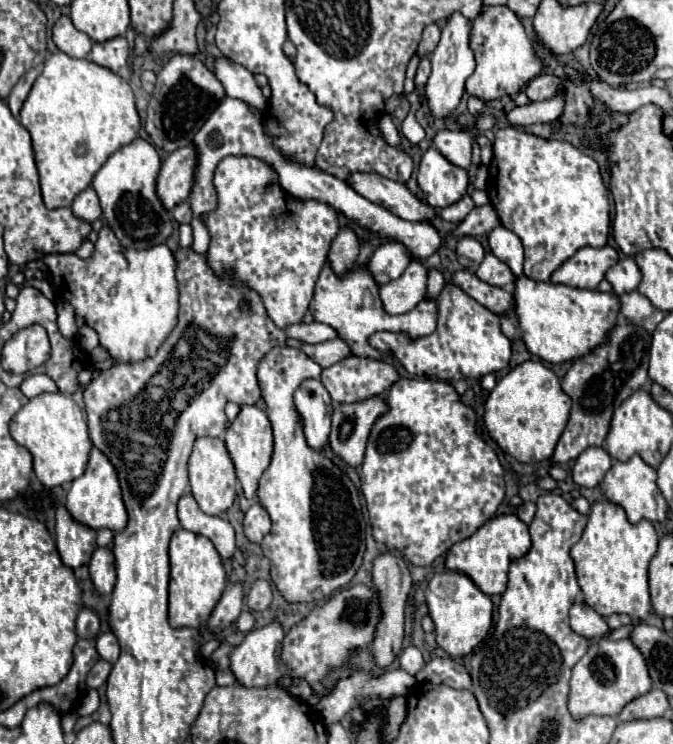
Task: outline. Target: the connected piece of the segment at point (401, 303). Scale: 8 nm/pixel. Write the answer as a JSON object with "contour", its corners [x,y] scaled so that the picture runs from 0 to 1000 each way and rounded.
{"contour":[[[612,349],[600,368],[588,376],[579,376],[565,387],[565,401],[577,422],[600,422],[618,414],[633,398],[636,360],[624,349]]]}

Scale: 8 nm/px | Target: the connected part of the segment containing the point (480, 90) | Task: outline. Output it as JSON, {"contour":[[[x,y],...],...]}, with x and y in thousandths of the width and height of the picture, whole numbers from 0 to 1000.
{"contour":[[[719,8],[701,32],[704,38],[698,59],[707,70],[707,94],[692,108],[692,124],[698,129],[713,134],[761,129],[808,94],[808,86],[796,75],[776,27],[755,8]]]}

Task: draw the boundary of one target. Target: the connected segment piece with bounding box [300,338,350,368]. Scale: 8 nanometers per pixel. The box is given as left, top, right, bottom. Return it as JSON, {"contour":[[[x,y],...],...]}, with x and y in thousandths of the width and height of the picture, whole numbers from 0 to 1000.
{"contour":[[[502,454],[490,457],[490,460],[475,460],[475,462],[449,462],[446,470],[455,478],[461,478],[467,487],[473,487],[478,495],[493,492],[520,476],[517,465]]]}

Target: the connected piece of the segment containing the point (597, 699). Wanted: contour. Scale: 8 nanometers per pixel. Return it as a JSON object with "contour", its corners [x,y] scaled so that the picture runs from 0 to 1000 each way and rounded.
{"contour":[[[897,855],[892,860],[883,860],[874,876],[853,895],[844,952],[856,968],[871,960],[915,962],[933,944],[960,933],[966,925],[969,914],[963,909],[960,887],[954,876],[939,866],[939,860],[906,860],[903,855]]]}

